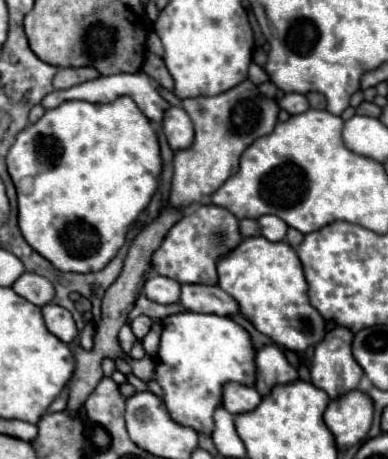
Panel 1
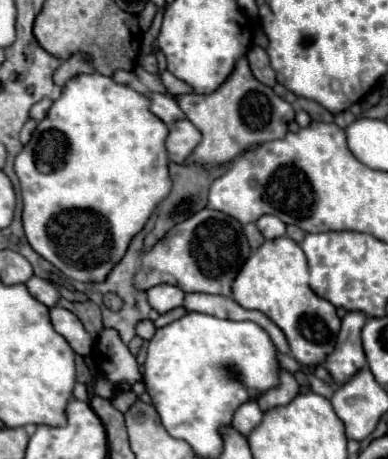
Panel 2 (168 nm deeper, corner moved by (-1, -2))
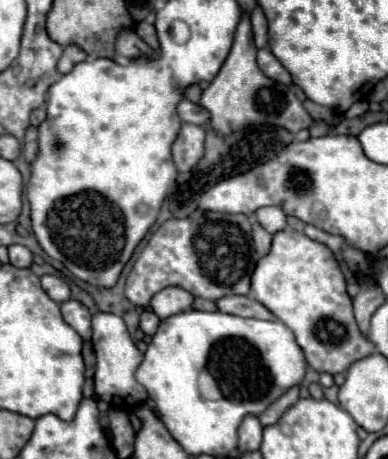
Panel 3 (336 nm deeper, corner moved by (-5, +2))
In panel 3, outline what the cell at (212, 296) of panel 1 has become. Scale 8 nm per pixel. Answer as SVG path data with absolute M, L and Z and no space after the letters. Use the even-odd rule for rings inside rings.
M230 295L230 297L218 299L216 303L218 303L218 309L222 313L230 313L230 315L238 315L238 317L268 319L268 321L274 319L274 315L260 301L256 301L248 295Z

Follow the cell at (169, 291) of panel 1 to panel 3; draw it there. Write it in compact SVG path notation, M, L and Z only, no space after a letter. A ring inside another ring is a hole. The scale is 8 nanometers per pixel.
M166 287L152 297L150 307L160 319L166 319L174 313L188 311L192 307L192 301L194 301L194 297L188 291L184 291L180 287Z

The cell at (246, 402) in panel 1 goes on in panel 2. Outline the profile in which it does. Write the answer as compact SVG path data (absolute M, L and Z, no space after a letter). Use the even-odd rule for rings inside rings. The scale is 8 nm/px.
M246 401L236 409L236 413L232 417L232 427L236 431L240 431L242 435L248 435L260 421L262 421L262 411L260 411L258 403Z

